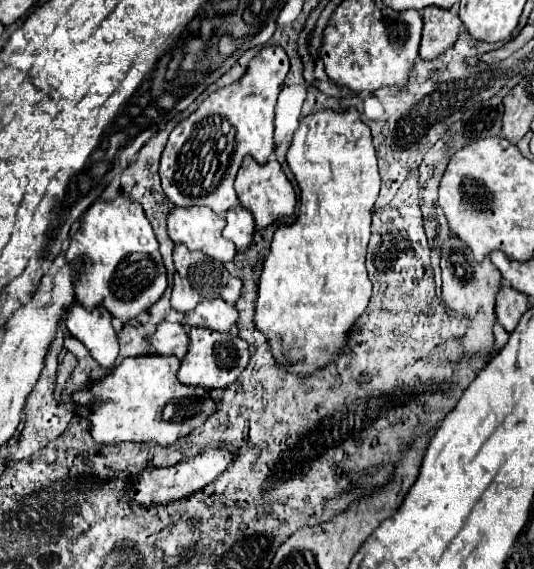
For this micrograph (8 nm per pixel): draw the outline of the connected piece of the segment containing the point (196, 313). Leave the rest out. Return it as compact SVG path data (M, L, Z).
M220 297L216 299L204 299L196 305L194 311L184 313L182 325L192 325L192 327L208 327L220 333L230 331L230 327L238 321L238 311L234 305L226 305Z

